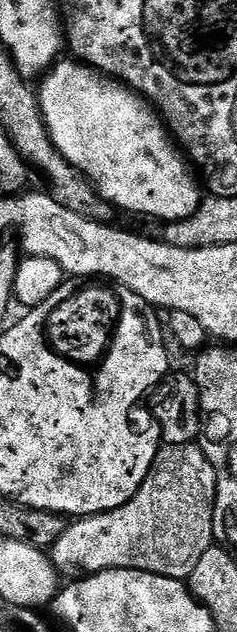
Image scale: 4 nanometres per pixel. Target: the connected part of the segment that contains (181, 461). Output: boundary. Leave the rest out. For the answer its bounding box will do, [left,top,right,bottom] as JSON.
[49,443,218,581]

